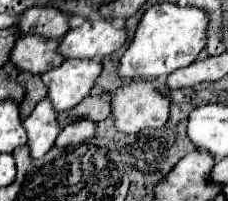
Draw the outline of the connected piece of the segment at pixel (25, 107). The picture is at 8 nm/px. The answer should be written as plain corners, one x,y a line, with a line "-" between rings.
21,72
21,74
17,76
17,80
19,80
19,84
25,88
25,98
23,98
23,102
19,104
19,114
21,114
21,118
27,118
29,112
35,108
35,104
47,96
47,88
43,86
41,78
35,76
35,74

